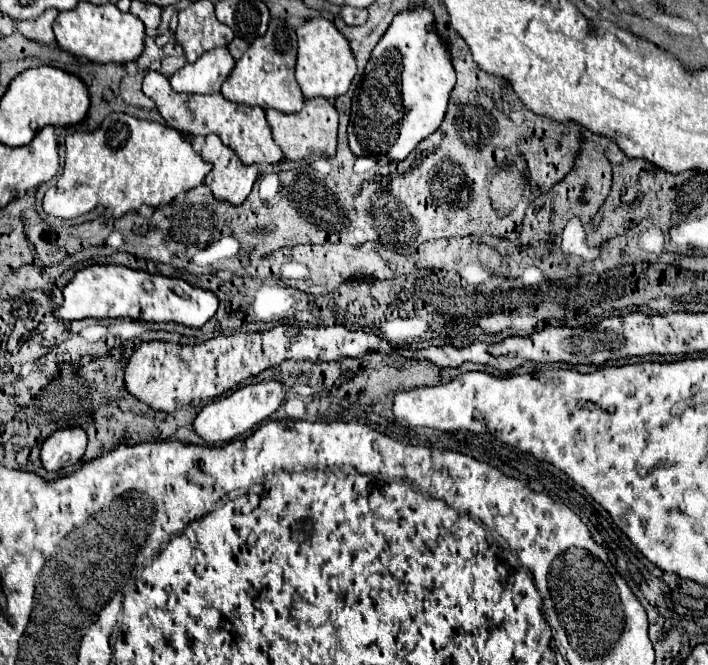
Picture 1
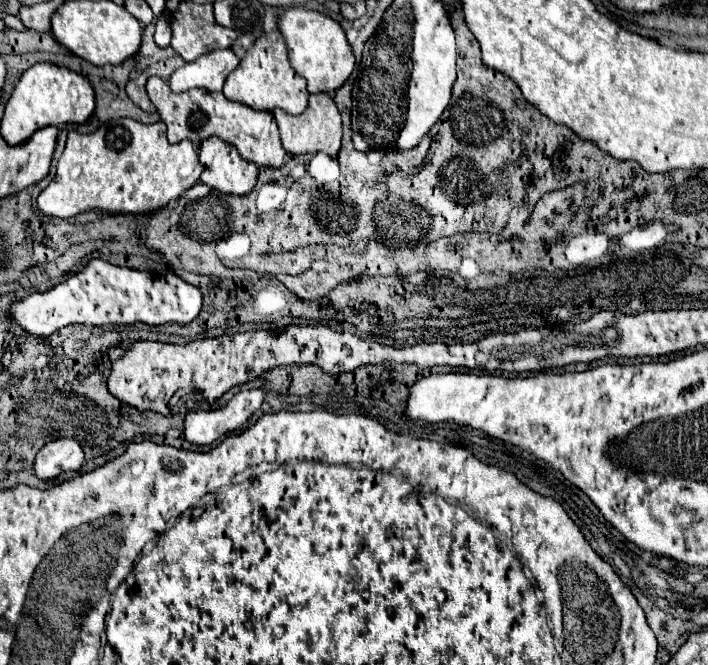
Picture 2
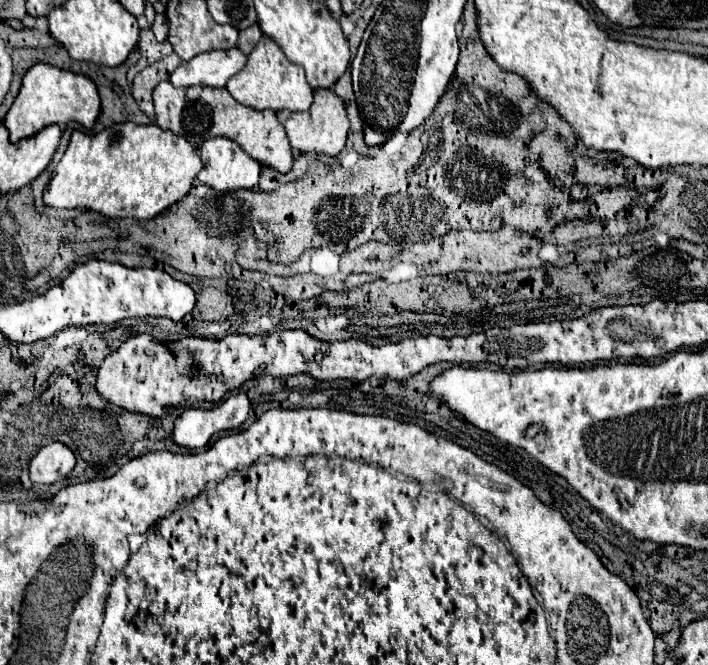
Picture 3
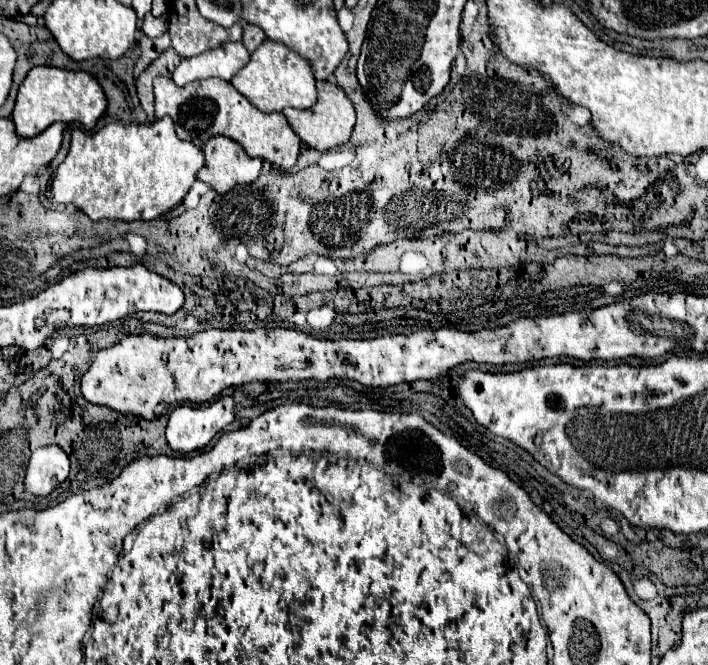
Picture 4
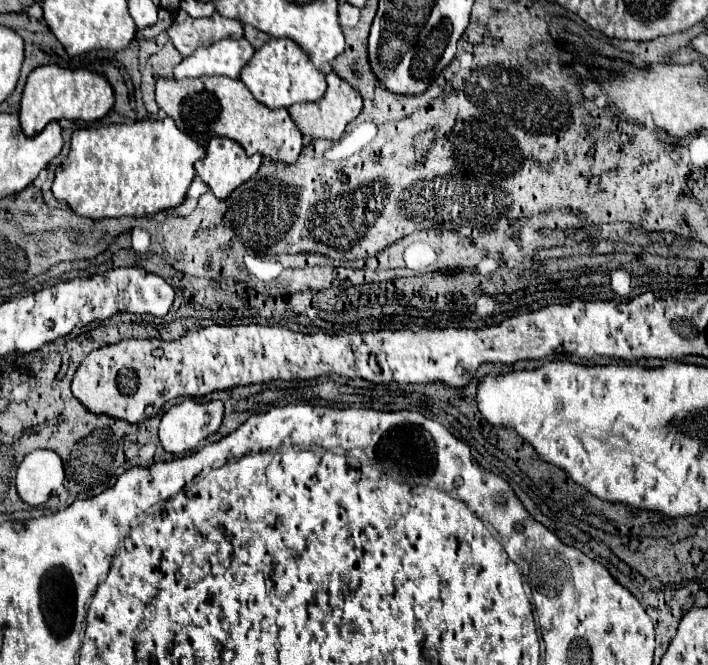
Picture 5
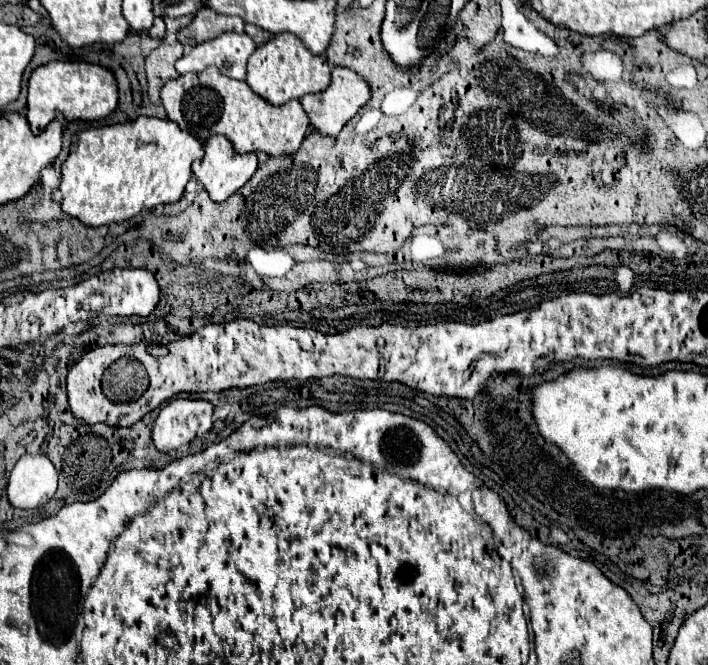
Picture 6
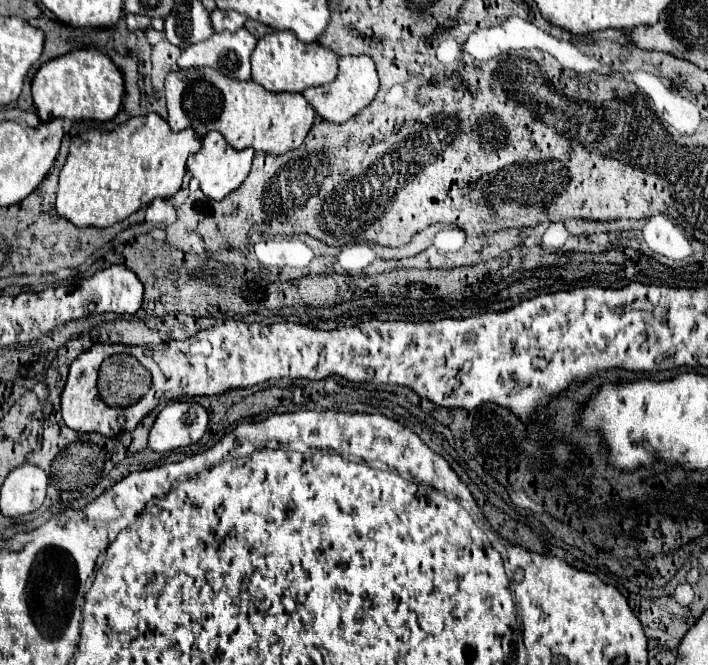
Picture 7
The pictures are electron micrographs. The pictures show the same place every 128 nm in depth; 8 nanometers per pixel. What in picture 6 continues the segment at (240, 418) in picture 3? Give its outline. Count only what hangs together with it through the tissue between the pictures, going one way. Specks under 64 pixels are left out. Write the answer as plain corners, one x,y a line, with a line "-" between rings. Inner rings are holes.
176,398
154,420
152,440
160,452
170,452
182,444
190,444
200,432
208,432
214,424
214,406
206,400

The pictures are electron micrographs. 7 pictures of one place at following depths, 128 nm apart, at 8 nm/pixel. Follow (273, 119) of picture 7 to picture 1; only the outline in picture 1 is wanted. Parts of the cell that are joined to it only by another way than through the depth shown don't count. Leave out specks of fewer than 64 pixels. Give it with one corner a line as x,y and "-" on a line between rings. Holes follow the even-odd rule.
148,72
144,76
144,94
152,98
166,120
168,126
184,134
216,134
224,146
232,148
242,164
278,164
282,160
282,150
274,144
270,126
264,118
264,110
258,106
244,106
224,100
222,94
176,94
170,88
170,82
160,72

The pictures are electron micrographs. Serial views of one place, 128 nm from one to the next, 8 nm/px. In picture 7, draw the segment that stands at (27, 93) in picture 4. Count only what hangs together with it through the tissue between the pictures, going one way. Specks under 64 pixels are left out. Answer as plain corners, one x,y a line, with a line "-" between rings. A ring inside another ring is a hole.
94,48
76,50
66,56
54,58
42,64
32,78
32,98
36,114
42,122
48,122
52,118
106,122
118,114
122,96
124,96
122,72
106,54

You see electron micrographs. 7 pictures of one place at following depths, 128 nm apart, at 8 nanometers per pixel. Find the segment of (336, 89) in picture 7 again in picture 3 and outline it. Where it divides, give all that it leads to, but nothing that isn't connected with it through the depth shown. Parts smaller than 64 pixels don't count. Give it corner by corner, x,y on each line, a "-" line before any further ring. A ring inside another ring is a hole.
324,88
314,90
314,104
310,110
306,110
306,112
280,110
278,120
284,126
288,140
290,140
290,146
294,150
298,150
298,152
320,152
326,156
340,154
340,150
346,144
346,134
348,134
348,126
350,126
350,122
346,118
344,102
332,90
324,90

